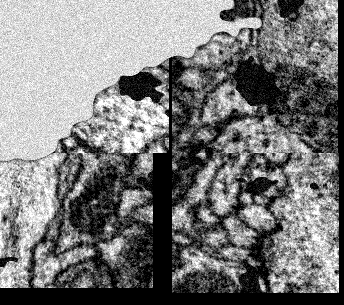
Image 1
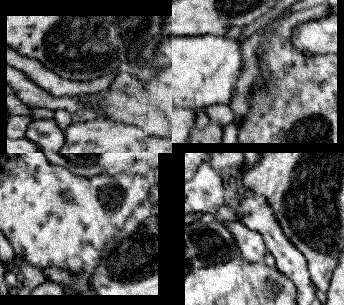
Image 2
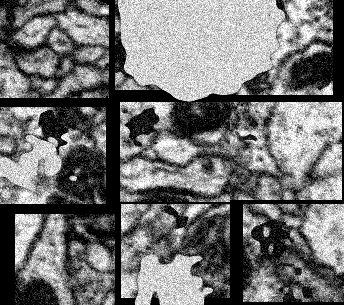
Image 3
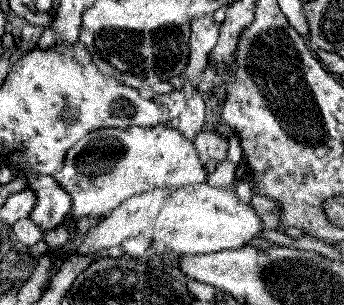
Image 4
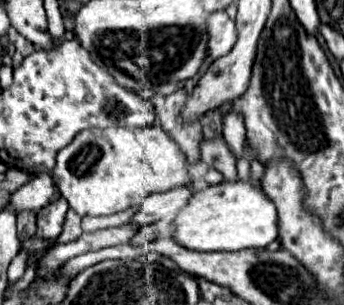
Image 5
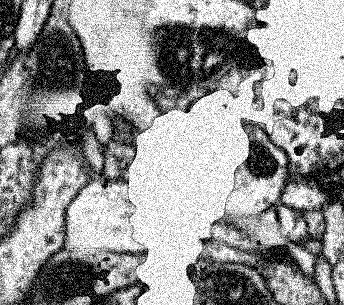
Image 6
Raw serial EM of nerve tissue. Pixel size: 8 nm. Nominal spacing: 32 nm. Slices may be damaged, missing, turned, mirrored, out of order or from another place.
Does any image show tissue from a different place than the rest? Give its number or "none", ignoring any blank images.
1

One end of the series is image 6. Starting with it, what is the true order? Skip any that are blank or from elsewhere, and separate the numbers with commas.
6, 5, 3, 2, 4

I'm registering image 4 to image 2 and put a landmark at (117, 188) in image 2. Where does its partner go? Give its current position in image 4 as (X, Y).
(132, 113)

